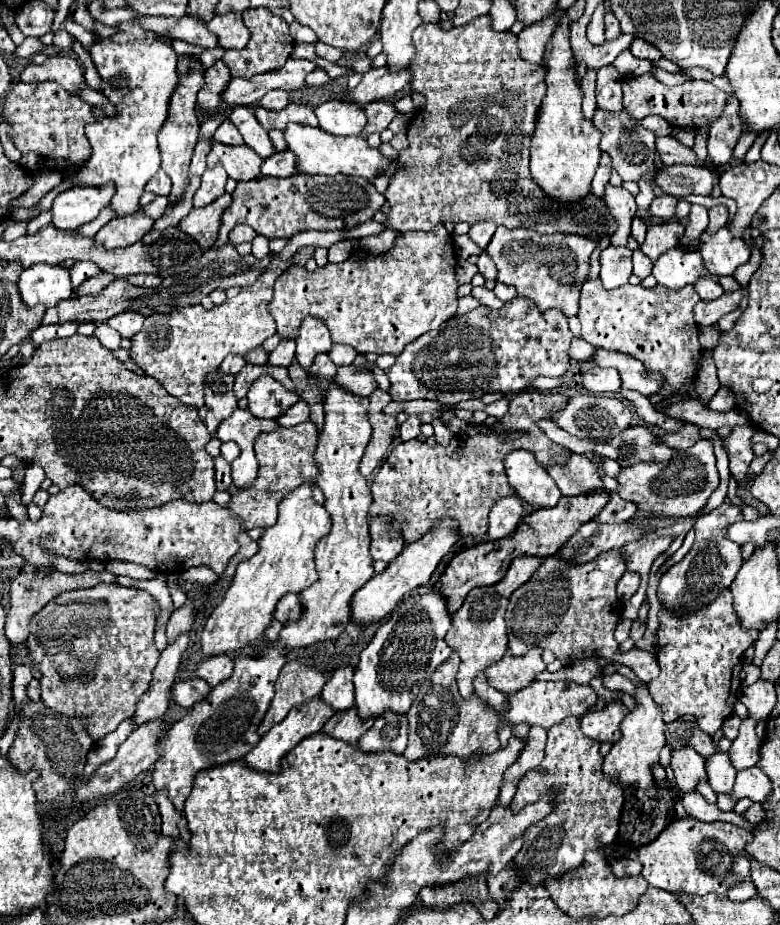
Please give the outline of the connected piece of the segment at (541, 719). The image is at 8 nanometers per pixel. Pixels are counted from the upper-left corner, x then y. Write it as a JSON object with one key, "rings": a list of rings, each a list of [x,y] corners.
{"rings":[[[533,682],[527,688],[515,692],[511,698],[511,708],[503,714],[503,722],[509,722],[511,726],[519,722],[527,722],[529,726],[541,726],[549,730],[553,724],[559,724],[567,716],[583,716],[587,710],[591,710],[597,702],[597,694],[589,684],[575,684],[575,682]]]}

